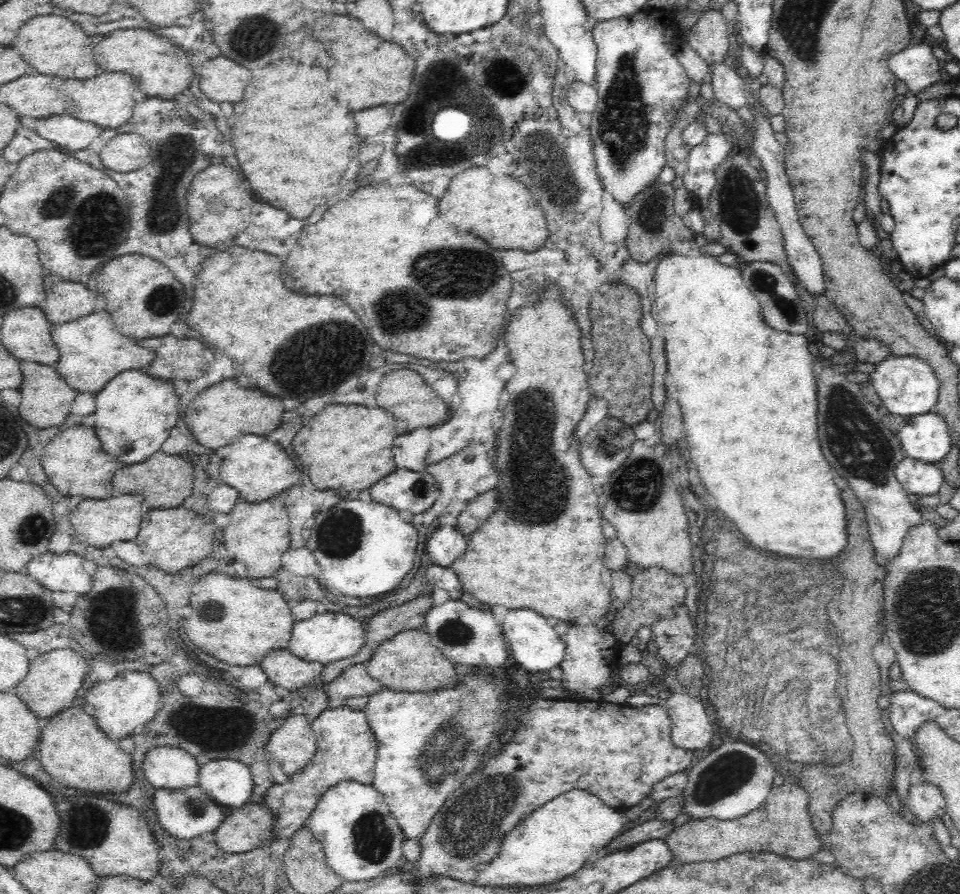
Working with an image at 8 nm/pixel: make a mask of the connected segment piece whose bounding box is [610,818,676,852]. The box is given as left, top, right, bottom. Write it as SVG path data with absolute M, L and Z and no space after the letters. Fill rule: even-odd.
M652 819L629 829L610 842L610 847L616 852L630 848L635 844L656 839L665 839L676 828L670 820Z

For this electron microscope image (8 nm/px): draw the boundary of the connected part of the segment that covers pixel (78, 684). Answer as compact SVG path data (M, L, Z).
M64 648L41 654L29 660L26 678L16 686L14 694L40 719L42 723L55 717L60 711L72 707L76 693L83 687L88 670L82 656Z

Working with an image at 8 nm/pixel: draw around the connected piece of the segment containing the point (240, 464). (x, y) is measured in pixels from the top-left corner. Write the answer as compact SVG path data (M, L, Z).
M240 434L236 442L231 444L230 456L226 456L220 466L220 478L239 492L240 500L252 503L262 502L278 496L300 480L300 472L296 470L294 462L286 460L288 454L278 444L272 444L266 438L260 438L256 434Z

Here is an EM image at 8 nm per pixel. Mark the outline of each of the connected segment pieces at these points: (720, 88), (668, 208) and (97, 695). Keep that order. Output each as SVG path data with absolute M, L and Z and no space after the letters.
M729 63L716 64L712 68L708 84L713 90L713 96L734 110L748 103L746 82Z
M656 178L652 184L642 188L632 201L622 204L628 215L628 232L624 245L634 260L646 263L658 254L666 252L670 242L686 240L693 235L694 232L682 223L681 216L674 209L675 190L672 183L668 184Z
M126 672L118 674L112 682L92 685L86 693L88 710L92 713L98 726L113 740L128 738L136 728L142 728L156 716L162 708L160 688L154 678L146 672Z

